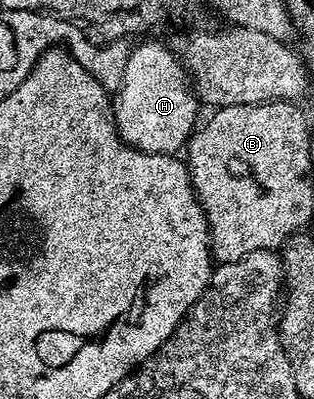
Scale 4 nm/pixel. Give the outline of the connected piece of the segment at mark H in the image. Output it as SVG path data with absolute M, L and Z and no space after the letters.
M155 41L136 44L132 48L129 64L125 67L125 79L113 97L113 108L115 126L126 145L146 153L175 155L195 132L201 105L183 62L168 46L167 49Z

